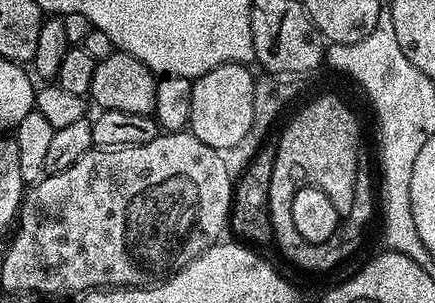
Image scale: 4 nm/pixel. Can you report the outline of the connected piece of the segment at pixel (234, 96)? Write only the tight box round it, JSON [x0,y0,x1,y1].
[188,64,255,150]

